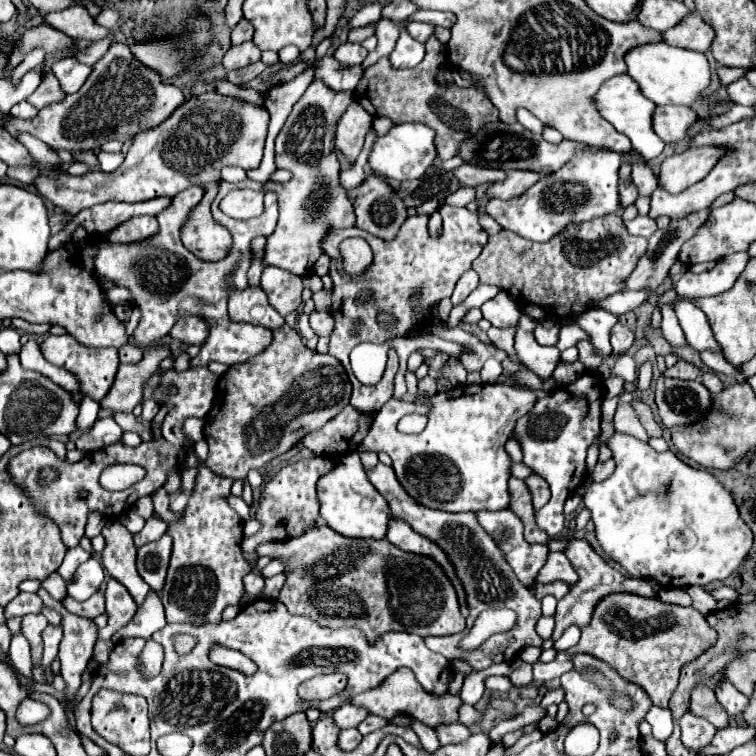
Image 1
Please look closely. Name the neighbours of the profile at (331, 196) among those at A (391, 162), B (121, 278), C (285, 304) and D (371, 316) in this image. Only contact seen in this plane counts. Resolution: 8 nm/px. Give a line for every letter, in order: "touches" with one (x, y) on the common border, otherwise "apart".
A: apart
B: touches (277, 208)
C: touches (285, 270)
D: touches (330, 232)

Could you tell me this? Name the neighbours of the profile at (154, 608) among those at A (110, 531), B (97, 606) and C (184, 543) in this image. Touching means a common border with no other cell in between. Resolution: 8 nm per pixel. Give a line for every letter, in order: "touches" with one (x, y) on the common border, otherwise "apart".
A: touches (144, 598)
B: apart
C: touches (163, 607)

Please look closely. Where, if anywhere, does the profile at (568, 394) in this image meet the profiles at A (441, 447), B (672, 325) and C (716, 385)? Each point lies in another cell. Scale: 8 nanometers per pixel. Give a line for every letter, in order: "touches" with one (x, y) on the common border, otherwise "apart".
A: touches (522, 416)
B: apart
C: apart

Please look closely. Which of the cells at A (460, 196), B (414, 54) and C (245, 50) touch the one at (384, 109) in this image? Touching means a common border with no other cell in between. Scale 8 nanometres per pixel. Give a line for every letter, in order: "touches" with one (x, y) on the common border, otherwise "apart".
A: apart
B: touches (407, 67)
C: apart

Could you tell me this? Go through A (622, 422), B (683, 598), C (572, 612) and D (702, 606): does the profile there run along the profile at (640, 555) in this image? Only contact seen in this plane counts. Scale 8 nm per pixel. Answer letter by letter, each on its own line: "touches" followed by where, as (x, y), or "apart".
A: touches (632, 435)
B: touches (673, 586)
C: touches (631, 576)
D: touches (697, 585)

